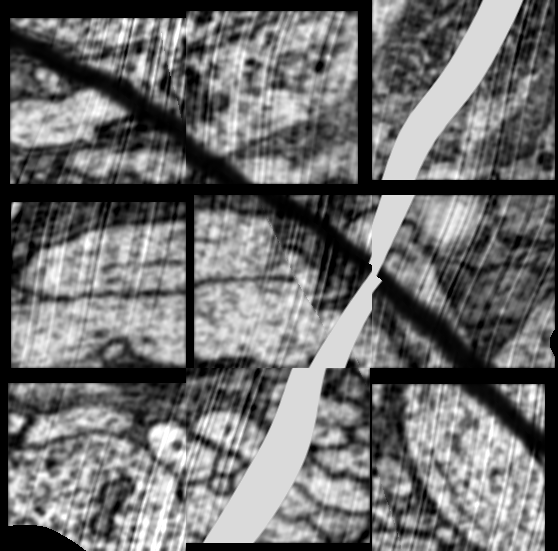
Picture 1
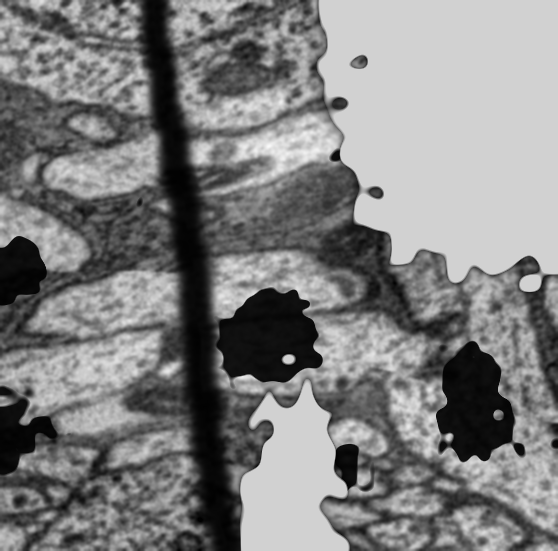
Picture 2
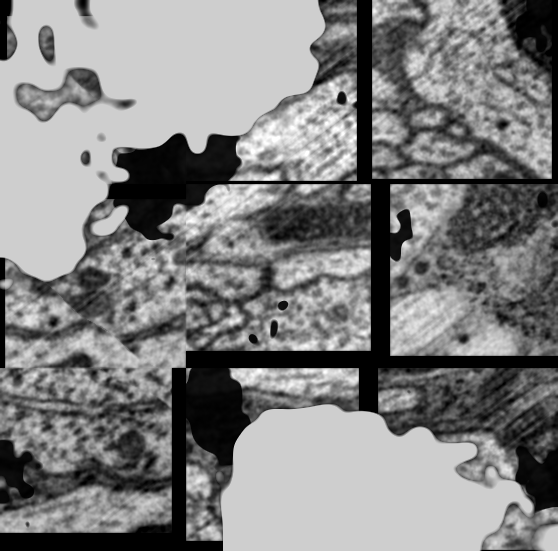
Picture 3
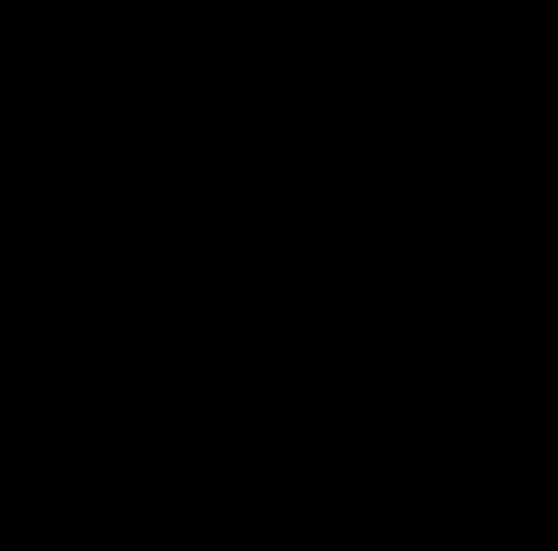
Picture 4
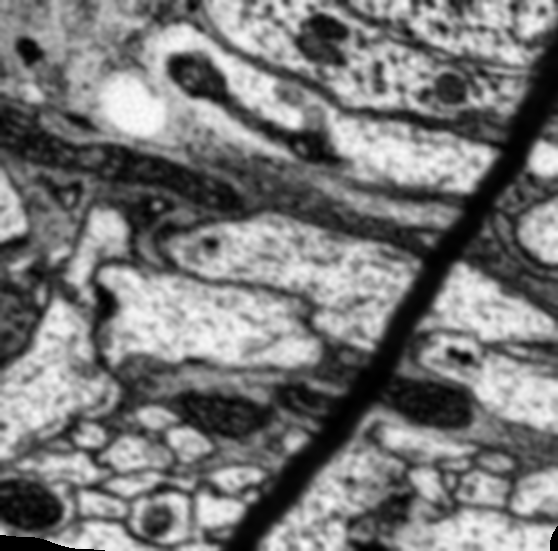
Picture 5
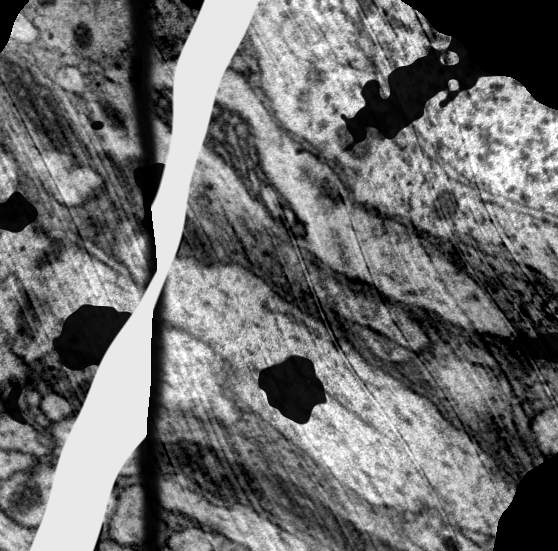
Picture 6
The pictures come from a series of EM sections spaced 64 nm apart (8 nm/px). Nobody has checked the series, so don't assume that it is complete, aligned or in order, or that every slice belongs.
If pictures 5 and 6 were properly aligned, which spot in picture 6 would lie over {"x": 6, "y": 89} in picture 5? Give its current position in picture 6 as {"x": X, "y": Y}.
{"x": 45, "y": 67}

